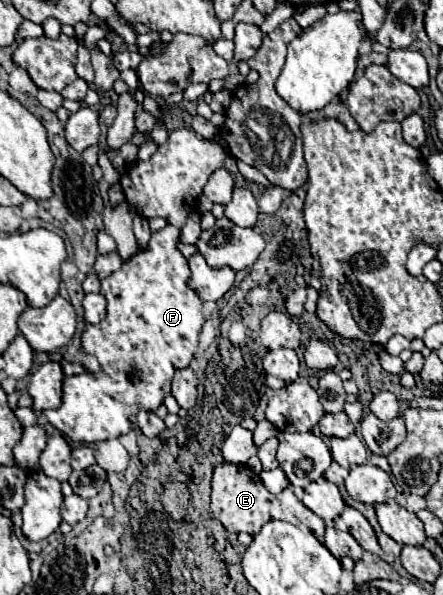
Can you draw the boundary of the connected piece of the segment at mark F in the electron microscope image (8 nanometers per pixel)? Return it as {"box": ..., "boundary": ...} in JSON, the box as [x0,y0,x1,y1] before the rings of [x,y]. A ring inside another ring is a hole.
{"box":[16,225,206,443],"boundary":[[[166,225],[152,233],[148,245],[142,249],[142,255],[160,267],[134,267],[134,257],[130,257],[122,263],[120,271],[102,279],[100,293],[106,297],[106,317],[100,323],[87,324],[81,336],[84,351],[98,359],[102,371],[66,377],[62,405],[58,409],[34,411],[18,407],[16,417],[24,427],[34,425],[44,415],[72,441],[100,443],[128,433],[130,415],[138,413],[138,409],[154,411],[164,401],[170,393],[174,371],[188,367],[194,359],[198,335],[206,321],[204,301],[188,287],[190,271],[184,255],[178,251],[178,241],[180,229]],[[146,321],[148,333],[144,333]]]}

